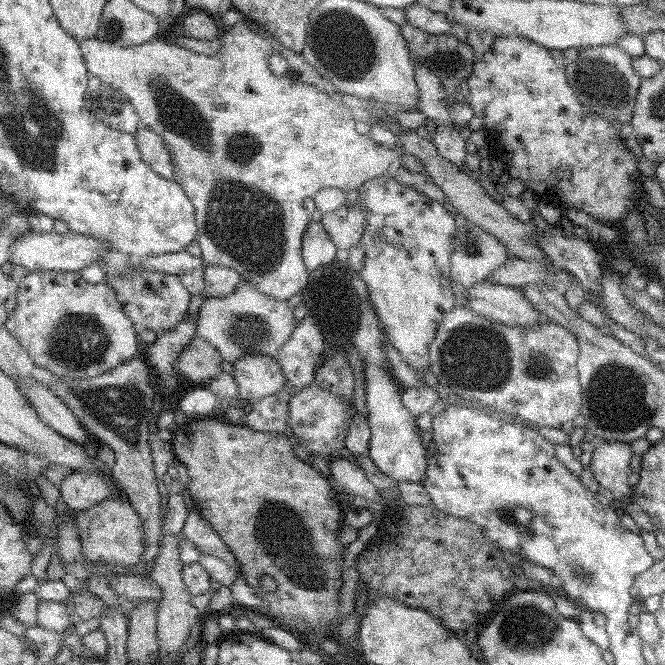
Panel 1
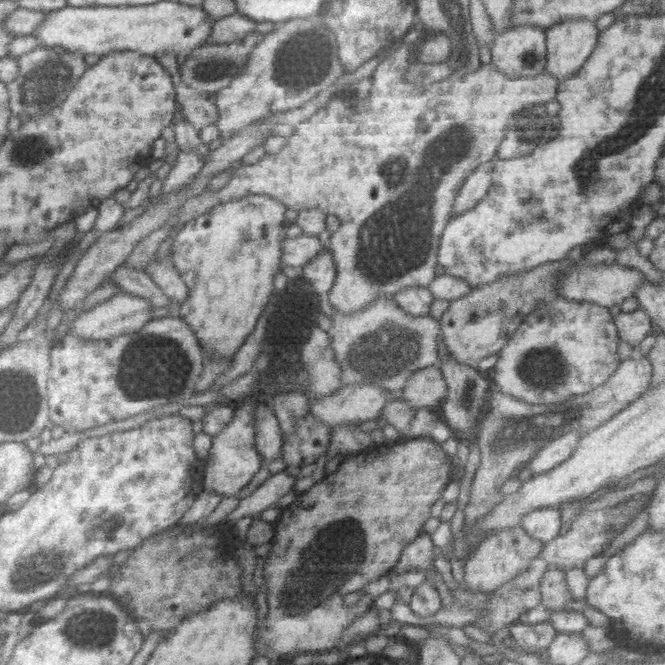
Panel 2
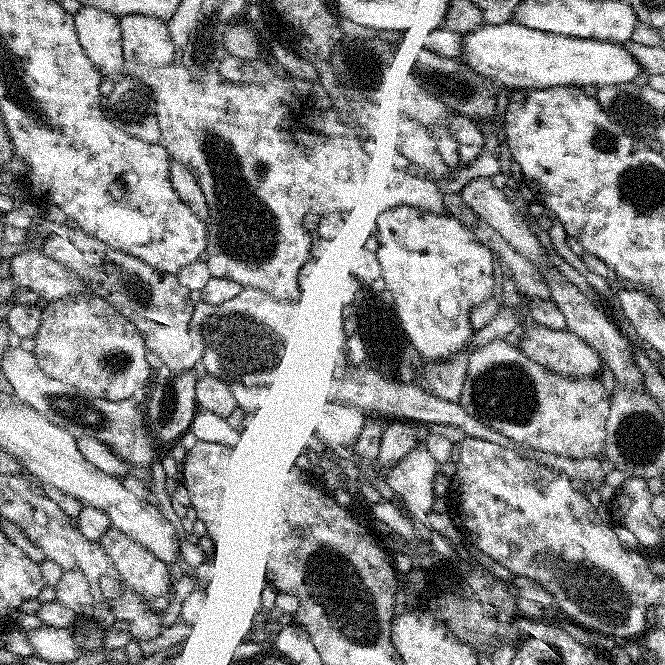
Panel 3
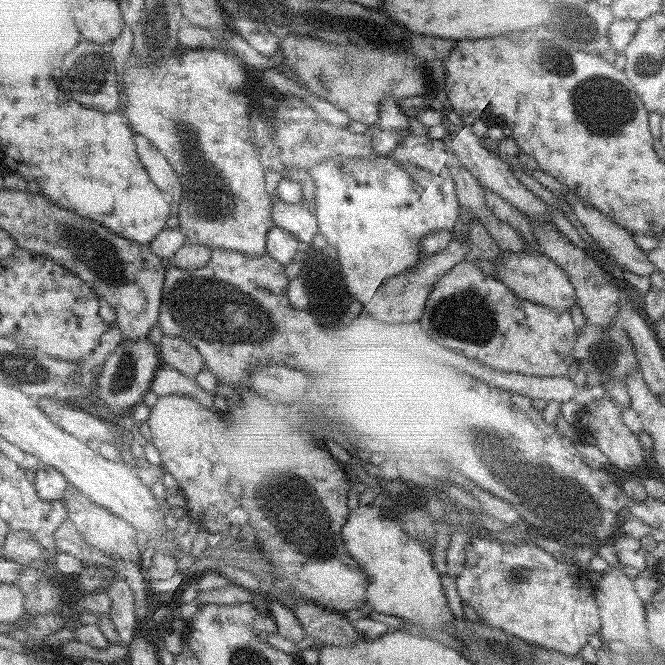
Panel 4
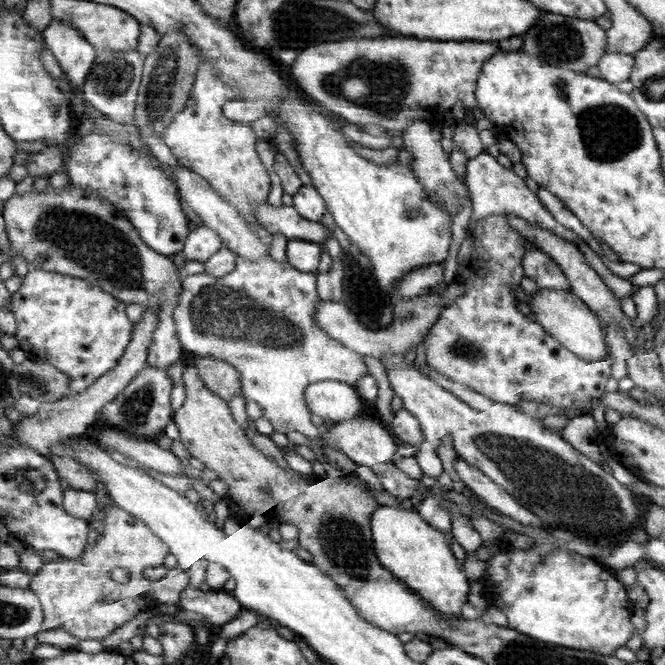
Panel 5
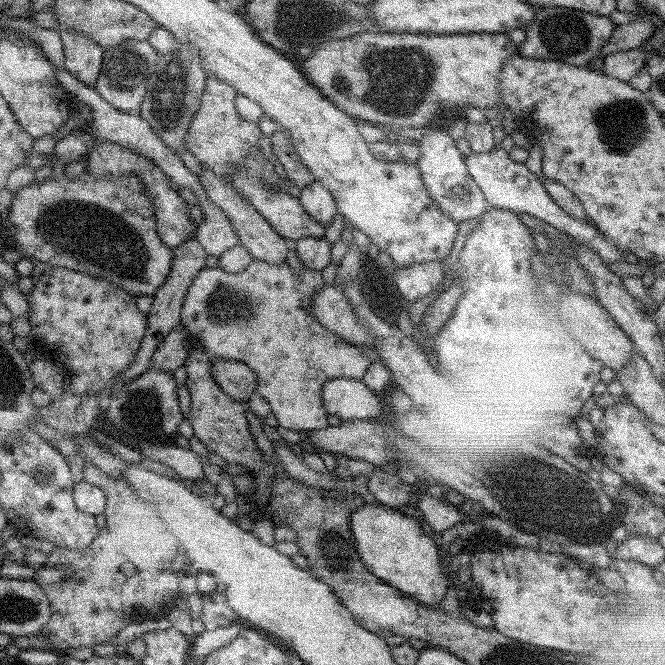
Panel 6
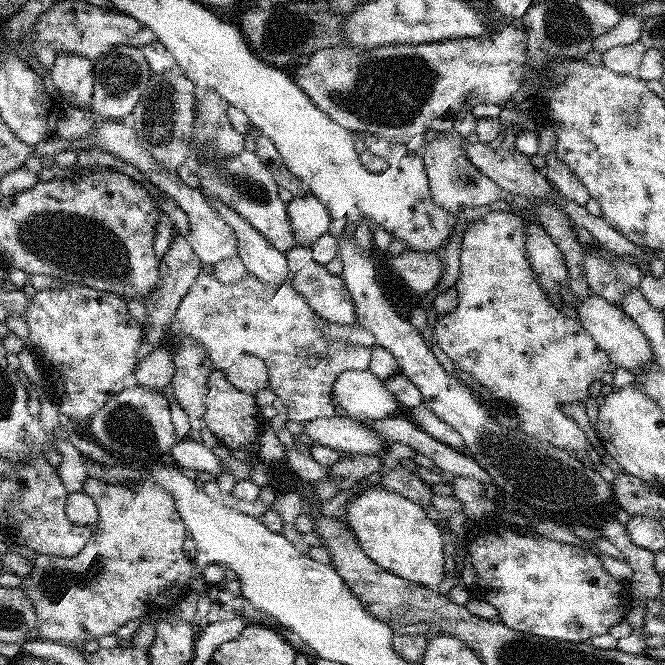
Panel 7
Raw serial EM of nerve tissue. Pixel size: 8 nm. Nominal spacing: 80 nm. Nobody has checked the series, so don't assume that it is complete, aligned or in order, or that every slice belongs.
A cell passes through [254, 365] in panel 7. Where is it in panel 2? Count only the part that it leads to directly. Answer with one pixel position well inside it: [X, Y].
[425, 389]

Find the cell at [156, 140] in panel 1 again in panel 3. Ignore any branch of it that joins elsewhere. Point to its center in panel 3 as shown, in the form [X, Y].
[183, 180]

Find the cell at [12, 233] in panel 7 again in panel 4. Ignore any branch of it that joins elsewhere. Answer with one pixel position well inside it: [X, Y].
[129, 276]

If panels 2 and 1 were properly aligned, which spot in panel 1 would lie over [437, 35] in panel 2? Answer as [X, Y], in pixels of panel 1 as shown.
[208, 11]

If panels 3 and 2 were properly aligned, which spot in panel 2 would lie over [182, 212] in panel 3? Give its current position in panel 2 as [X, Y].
[466, 224]

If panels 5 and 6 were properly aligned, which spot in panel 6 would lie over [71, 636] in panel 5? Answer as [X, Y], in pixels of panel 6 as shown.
[59, 641]

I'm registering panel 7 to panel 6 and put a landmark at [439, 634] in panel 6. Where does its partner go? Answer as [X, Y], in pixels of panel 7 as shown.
[447, 624]

